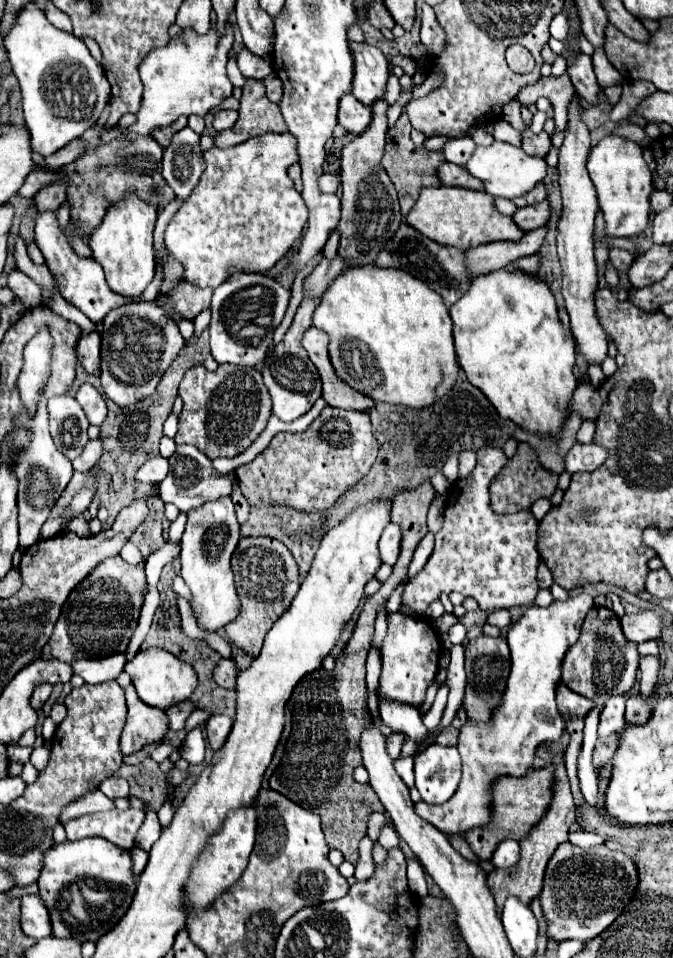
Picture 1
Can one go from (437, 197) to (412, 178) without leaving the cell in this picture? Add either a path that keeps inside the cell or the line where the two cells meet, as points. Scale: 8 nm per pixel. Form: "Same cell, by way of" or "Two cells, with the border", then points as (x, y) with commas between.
Two cells, with the border (404, 218), (410, 213), (410, 210), (414, 207), (414, 204), (416, 203), (417, 197), (420, 195), (420, 192), (425, 187), (438, 187), (441, 185)

